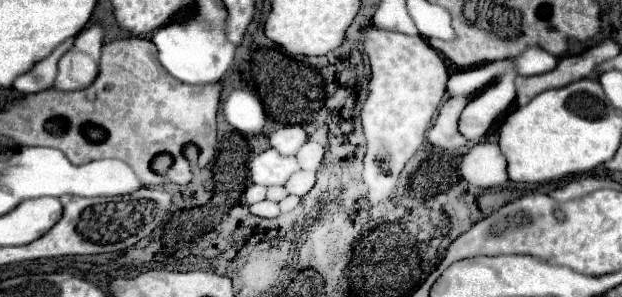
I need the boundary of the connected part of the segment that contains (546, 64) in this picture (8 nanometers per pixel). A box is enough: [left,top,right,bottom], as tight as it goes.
[506,47,560,75]

